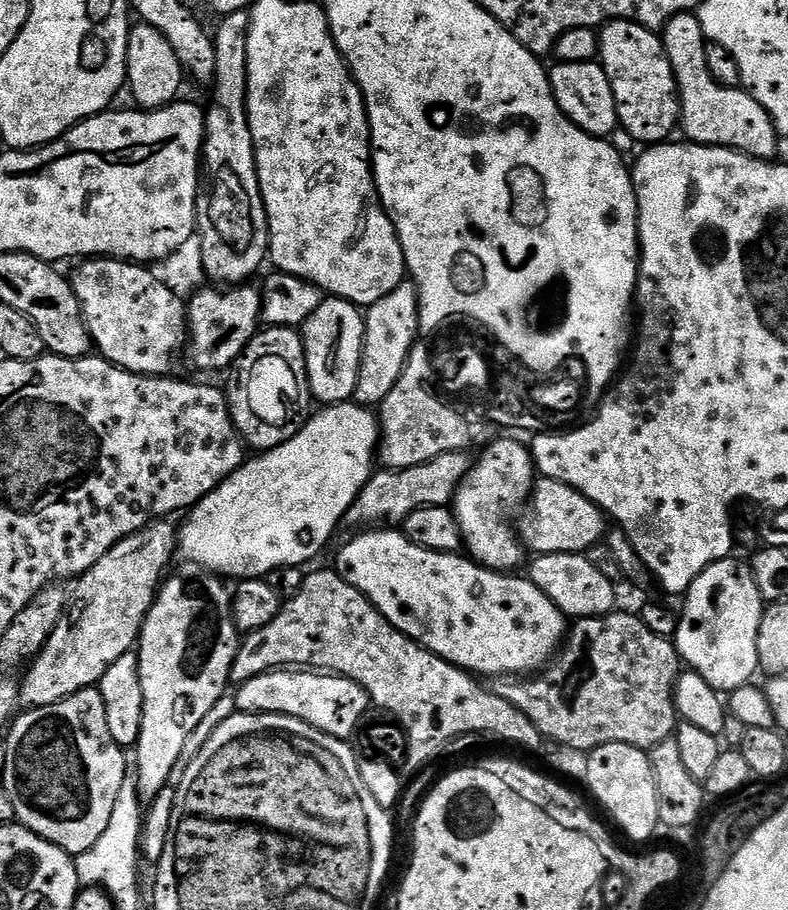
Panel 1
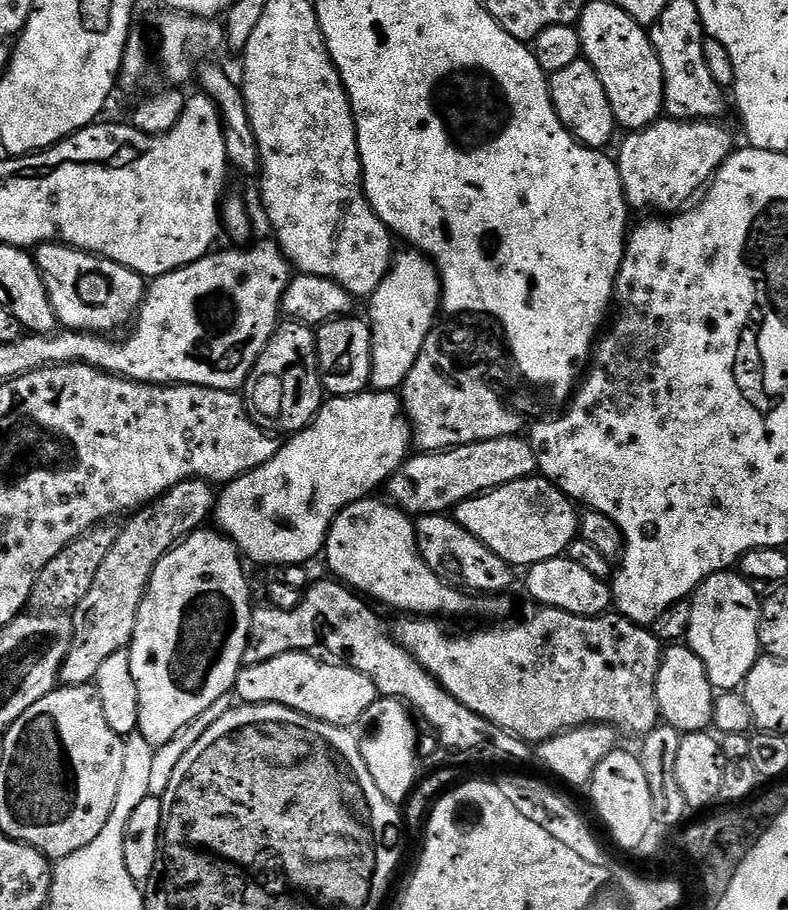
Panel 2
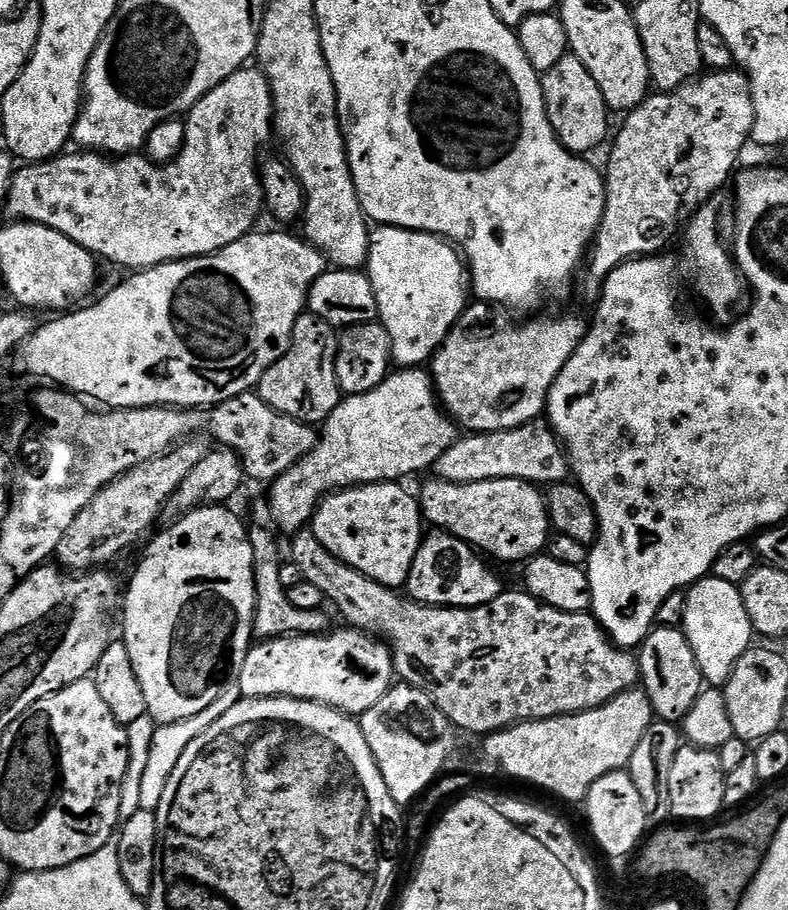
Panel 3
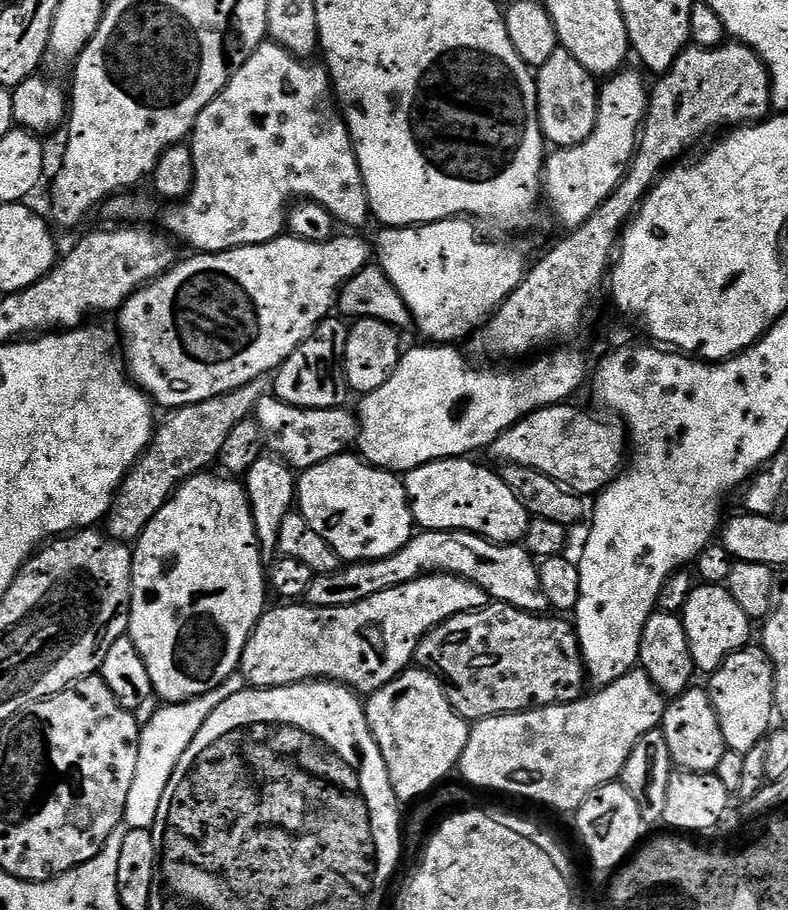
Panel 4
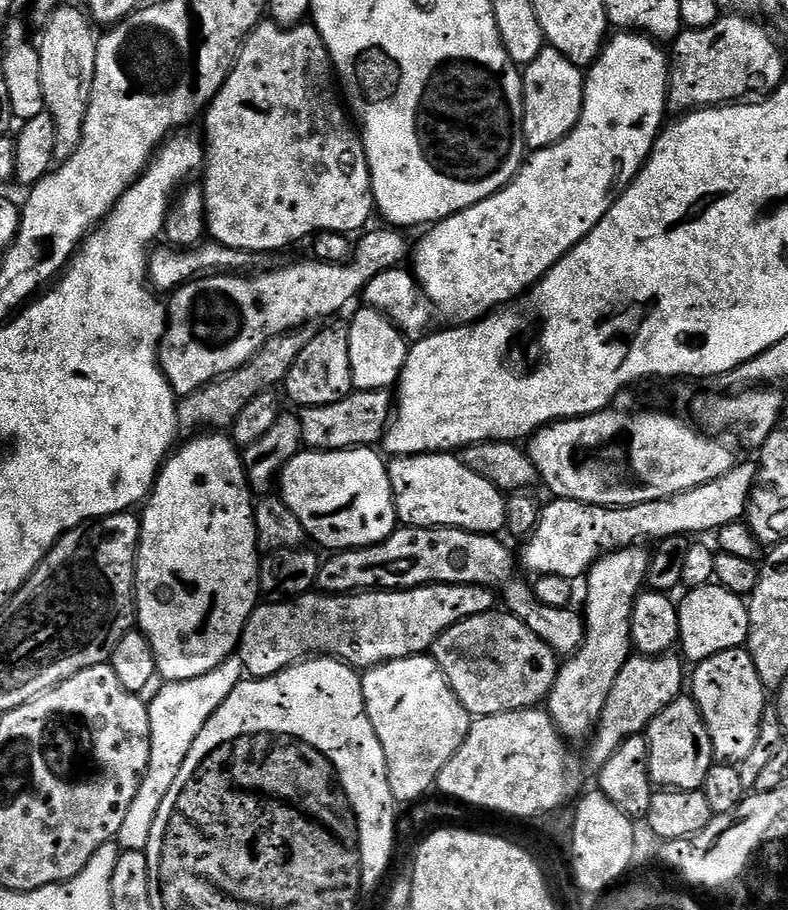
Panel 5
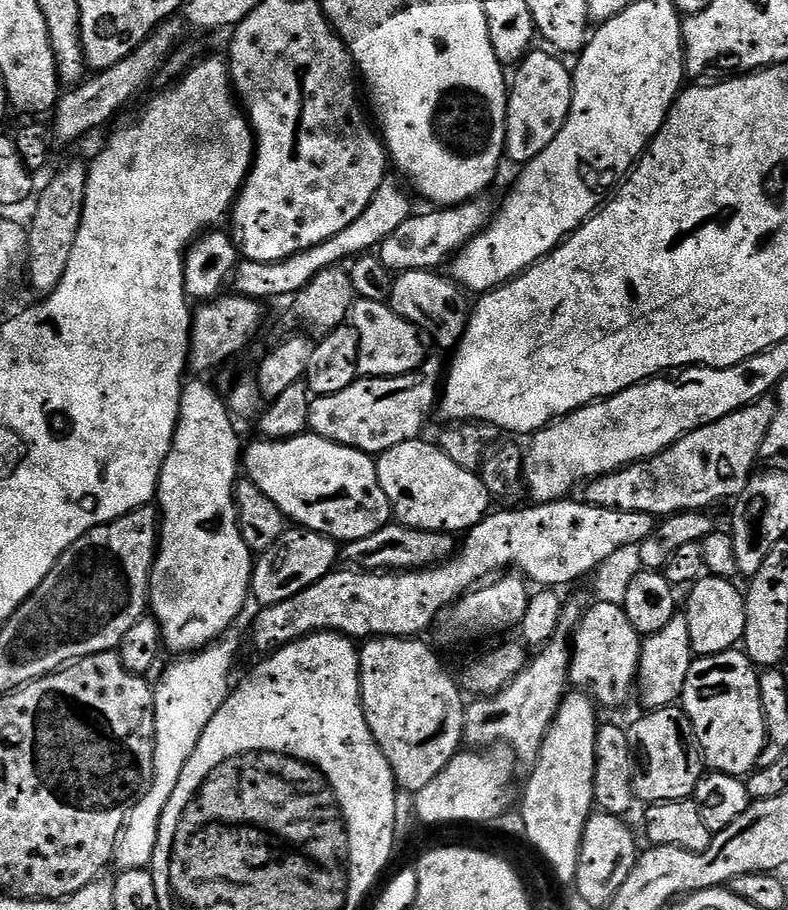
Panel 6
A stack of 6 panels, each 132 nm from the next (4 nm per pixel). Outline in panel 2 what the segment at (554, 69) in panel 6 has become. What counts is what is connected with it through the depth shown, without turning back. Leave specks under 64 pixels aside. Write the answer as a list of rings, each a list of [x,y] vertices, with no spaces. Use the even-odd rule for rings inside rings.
[[[583,58],[570,62],[570,66],[551,73],[550,87],[552,105],[565,128],[585,148],[607,149],[607,144],[612,140],[612,131],[617,131],[618,125],[610,110],[606,90],[602,86],[602,82],[598,82],[598,74],[594,74],[594,66],[590,66]]]

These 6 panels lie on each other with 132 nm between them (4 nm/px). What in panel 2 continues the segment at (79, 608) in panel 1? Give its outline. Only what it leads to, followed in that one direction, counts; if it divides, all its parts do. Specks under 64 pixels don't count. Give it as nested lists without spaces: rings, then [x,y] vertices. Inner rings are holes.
[[[184,480],[169,492],[163,492],[159,500],[143,505],[131,517],[133,520],[123,525],[120,537],[114,546],[110,546],[110,554],[106,554],[98,574],[94,574],[90,594],[86,594],[84,599],[84,625],[75,629],[72,648],[60,668],[59,679],[65,685],[92,684],[98,674],[98,666],[102,666],[110,654],[125,651],[131,645],[140,603],[148,589],[154,566],[158,566],[161,558],[184,537],[197,531],[207,521],[204,520],[207,516],[209,519],[215,513],[218,492],[212,488],[215,487],[210,480]]]

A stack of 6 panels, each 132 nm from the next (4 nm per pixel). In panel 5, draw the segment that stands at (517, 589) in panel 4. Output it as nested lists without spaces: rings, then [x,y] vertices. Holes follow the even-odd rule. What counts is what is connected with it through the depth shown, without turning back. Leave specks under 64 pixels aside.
[[[397,527],[381,544],[371,544],[365,548],[346,548],[331,553],[318,570],[315,591],[330,596],[350,596],[357,592],[382,592],[398,588],[421,588],[423,584],[478,584],[481,588],[499,590],[504,584],[504,600],[507,611],[518,617],[542,642],[546,642],[557,654],[567,658],[579,652],[584,642],[586,627],[583,615],[572,612],[571,607],[546,606],[536,596],[536,589],[524,580],[512,580],[516,576],[516,560],[512,552],[500,541],[501,537],[487,532],[467,532],[461,528],[410,528]]]

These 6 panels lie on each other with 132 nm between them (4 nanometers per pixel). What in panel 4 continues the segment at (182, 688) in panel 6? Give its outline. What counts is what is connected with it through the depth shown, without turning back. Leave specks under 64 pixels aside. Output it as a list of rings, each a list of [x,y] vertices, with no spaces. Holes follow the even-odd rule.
[[[237,670],[230,678],[226,678],[226,682],[222,682],[222,686],[214,686],[214,690],[198,698],[157,707],[154,718],[142,725],[138,742],[138,766],[134,770],[134,783],[130,785],[124,811],[124,824],[129,829],[151,829],[152,823],[158,818],[158,806],[162,806],[162,794],[166,794],[166,786],[170,786],[170,778],[182,754],[186,754],[186,746],[194,742],[194,734],[202,730],[202,722],[206,722],[206,718],[210,718],[210,714],[214,714],[214,710],[218,710],[226,698],[243,692],[245,687],[244,675]]]

